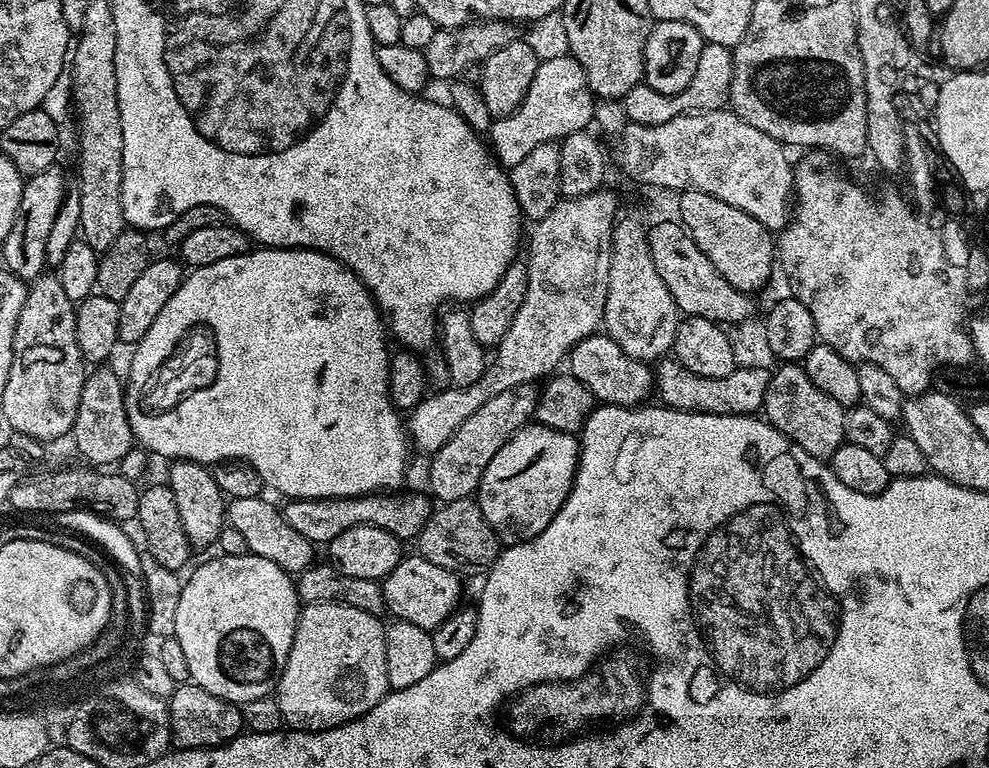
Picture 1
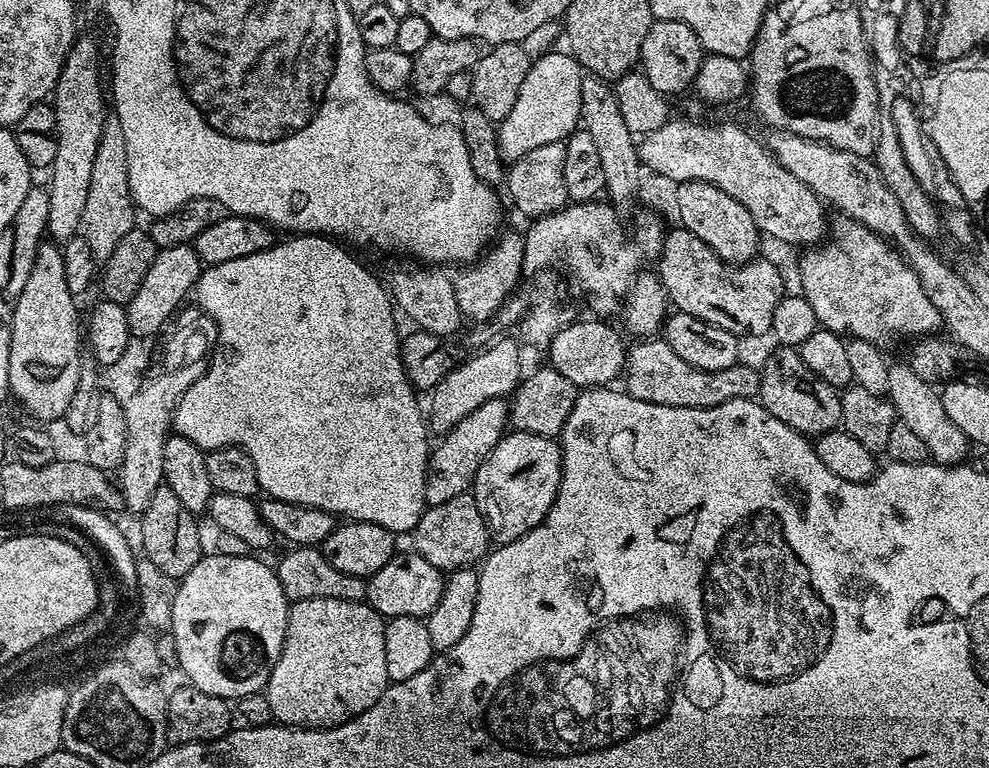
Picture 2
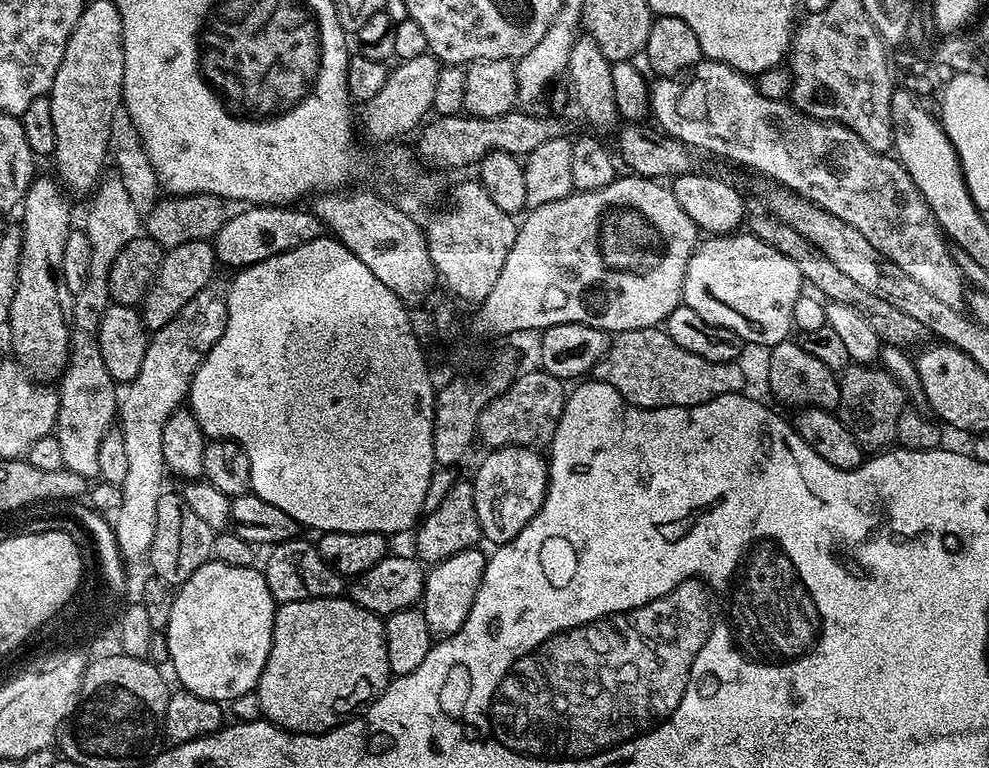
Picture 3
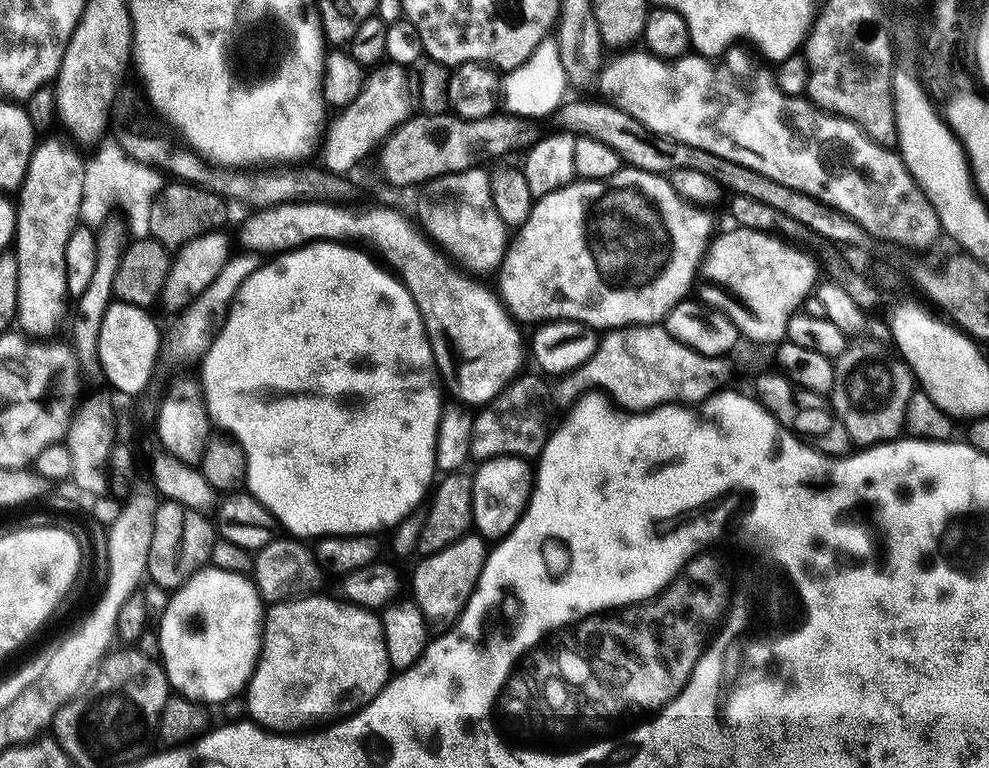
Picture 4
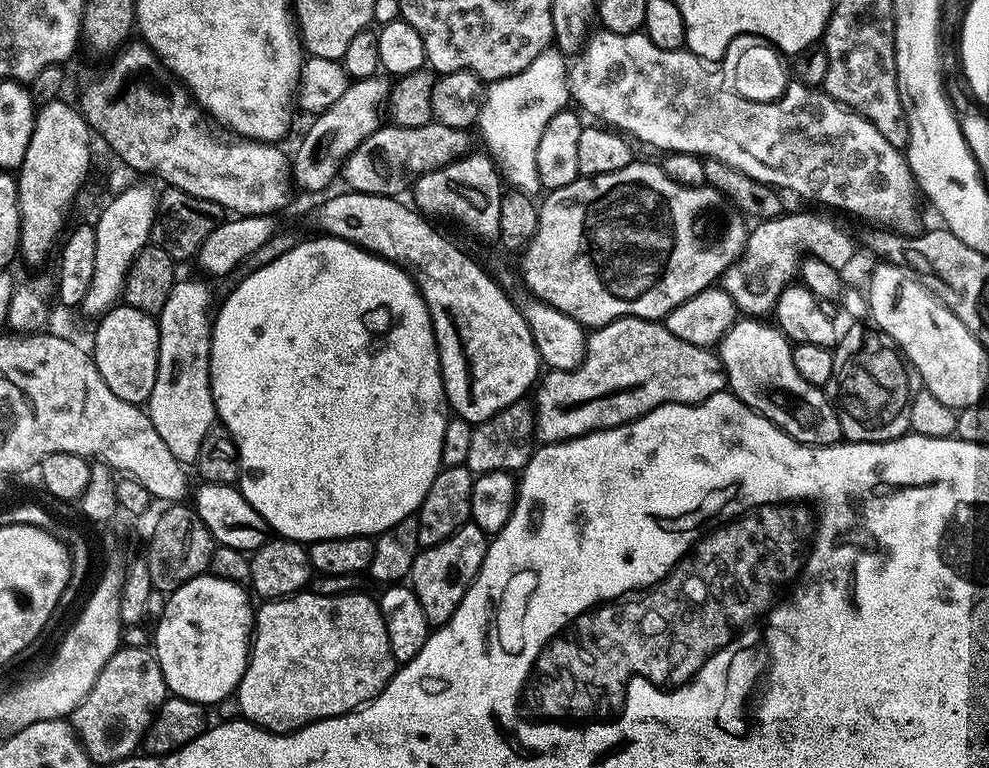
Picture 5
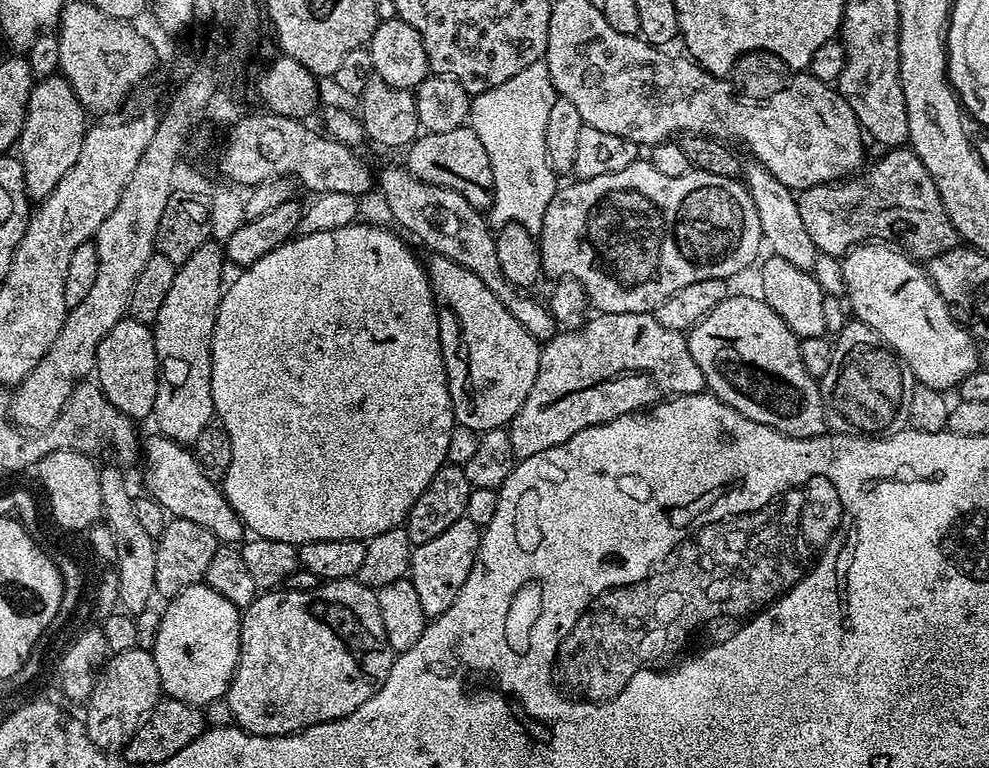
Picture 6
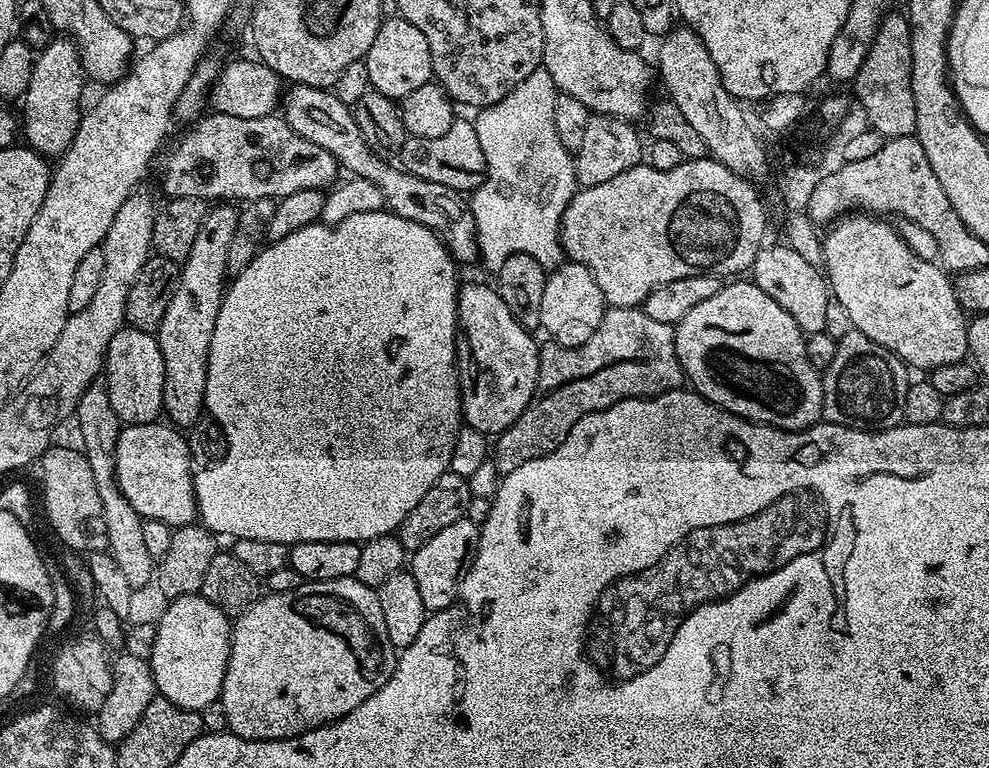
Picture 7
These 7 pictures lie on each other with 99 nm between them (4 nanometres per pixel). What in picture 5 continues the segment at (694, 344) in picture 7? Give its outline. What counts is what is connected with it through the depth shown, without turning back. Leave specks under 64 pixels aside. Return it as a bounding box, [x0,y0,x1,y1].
[718,318,842,446]

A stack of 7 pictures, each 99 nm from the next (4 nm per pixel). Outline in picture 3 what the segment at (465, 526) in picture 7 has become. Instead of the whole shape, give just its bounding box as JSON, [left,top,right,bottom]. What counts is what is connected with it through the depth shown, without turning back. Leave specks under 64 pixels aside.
[422,546,488,641]

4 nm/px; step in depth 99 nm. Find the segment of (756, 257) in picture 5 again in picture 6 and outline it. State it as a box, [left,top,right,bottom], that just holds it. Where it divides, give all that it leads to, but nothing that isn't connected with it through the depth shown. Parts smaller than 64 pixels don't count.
[799,146,961,258]

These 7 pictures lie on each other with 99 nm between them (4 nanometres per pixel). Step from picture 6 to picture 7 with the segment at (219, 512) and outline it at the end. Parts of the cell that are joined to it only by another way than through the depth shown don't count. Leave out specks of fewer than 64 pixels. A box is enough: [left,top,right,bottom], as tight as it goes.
[116,423,198,530]

